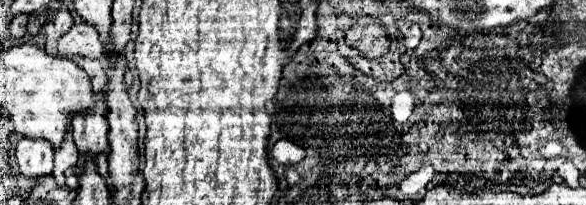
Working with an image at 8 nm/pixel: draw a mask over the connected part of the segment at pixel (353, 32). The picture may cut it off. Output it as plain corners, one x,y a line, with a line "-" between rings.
357,19
345,31
345,43
355,47
367,59
375,59
389,51
389,37
377,19

